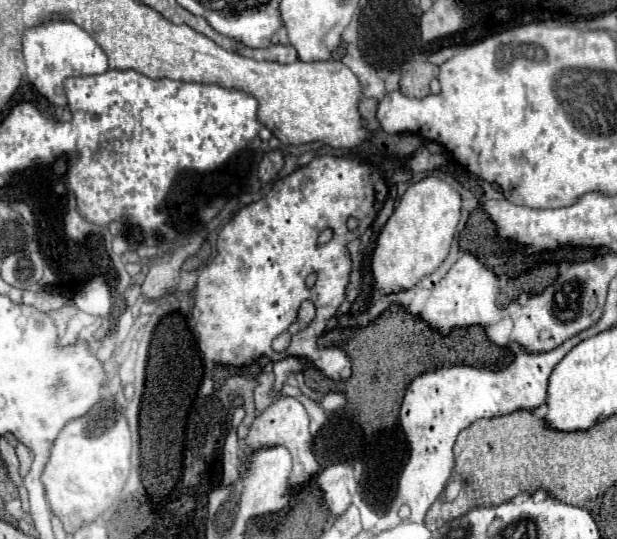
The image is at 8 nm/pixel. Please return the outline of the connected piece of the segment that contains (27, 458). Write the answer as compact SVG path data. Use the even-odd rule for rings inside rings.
M22 443L16 445L16 453L18 453L18 459L20 459L20 473L26 475L26 473L30 471L32 461L34 461L34 455L32 455L32 451L30 451L26 445L22 445Z

